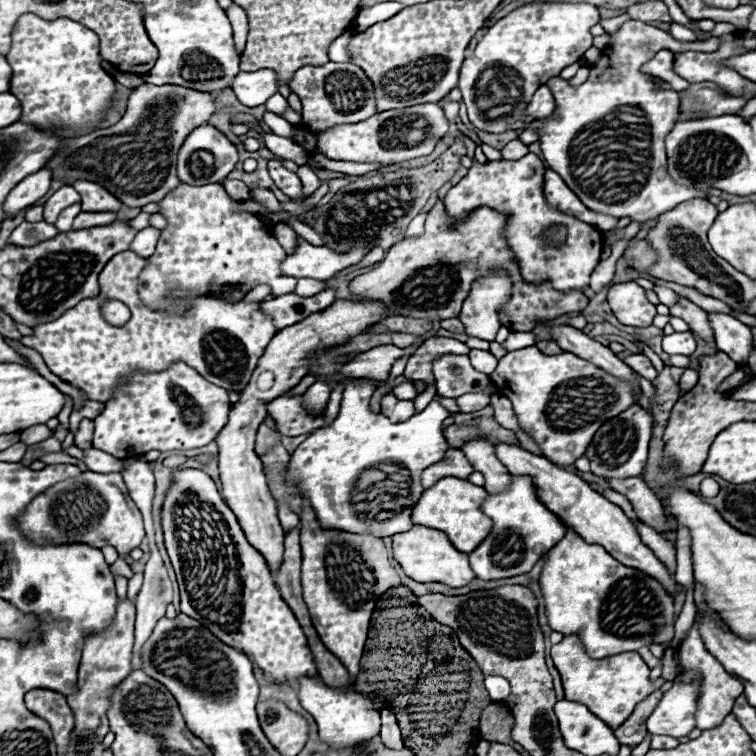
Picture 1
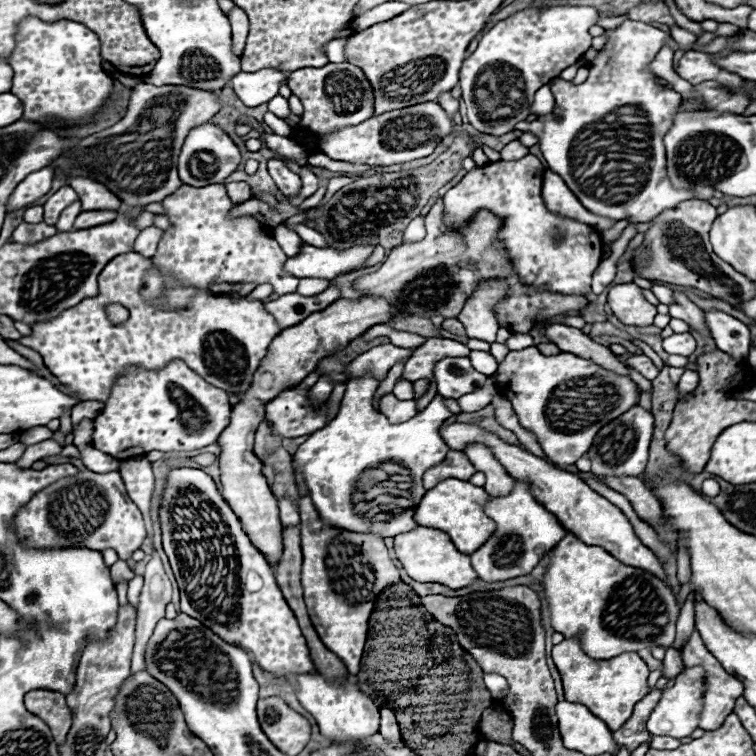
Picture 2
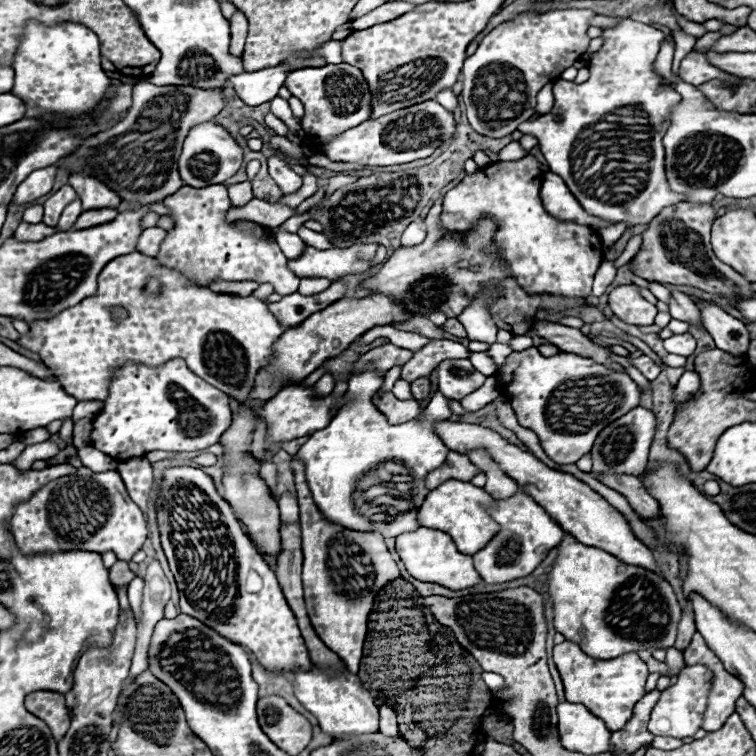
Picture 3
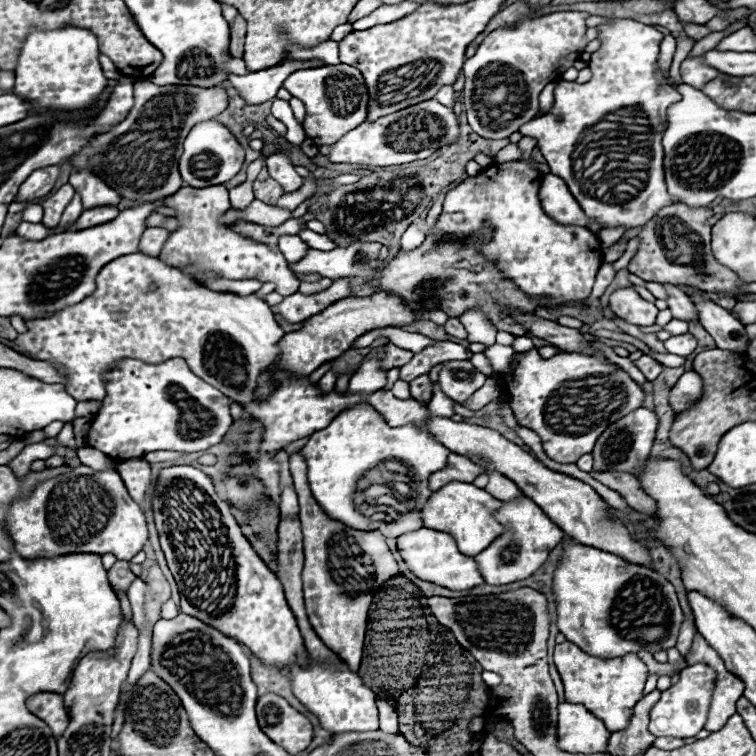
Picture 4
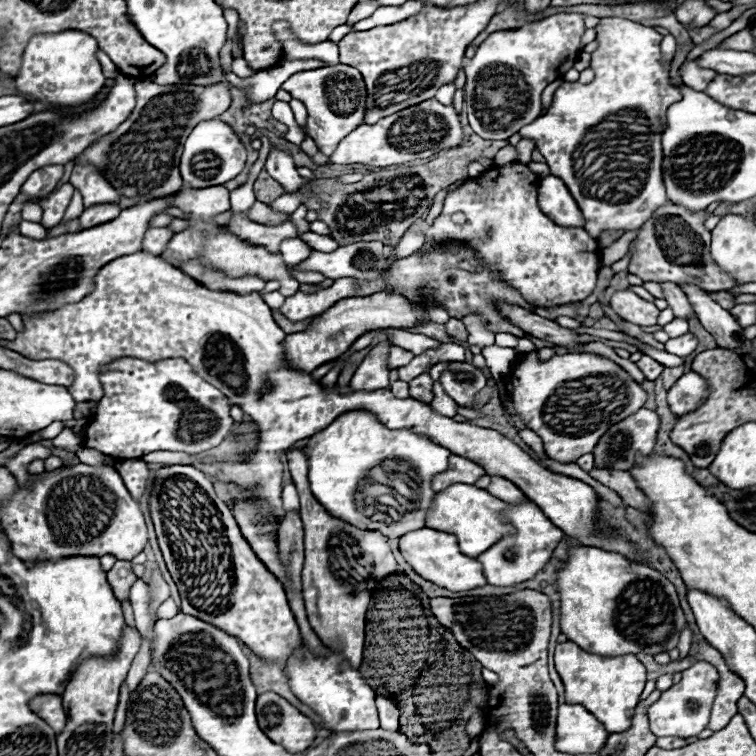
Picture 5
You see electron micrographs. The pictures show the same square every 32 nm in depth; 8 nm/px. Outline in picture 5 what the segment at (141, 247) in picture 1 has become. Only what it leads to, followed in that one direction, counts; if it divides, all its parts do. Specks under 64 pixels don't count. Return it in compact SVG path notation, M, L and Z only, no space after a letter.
M148 228L142 240L142 250L150 254L162 254L170 238L172 232L168 228Z

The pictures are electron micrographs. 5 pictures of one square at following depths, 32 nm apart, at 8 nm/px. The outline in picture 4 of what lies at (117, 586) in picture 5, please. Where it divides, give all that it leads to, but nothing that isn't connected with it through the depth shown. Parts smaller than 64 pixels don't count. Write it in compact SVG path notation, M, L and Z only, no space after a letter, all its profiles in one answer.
M118 560L110 570L108 570L108 580L116 592L126 592L128 586L132 584L136 576L130 572L130 564L124 560Z

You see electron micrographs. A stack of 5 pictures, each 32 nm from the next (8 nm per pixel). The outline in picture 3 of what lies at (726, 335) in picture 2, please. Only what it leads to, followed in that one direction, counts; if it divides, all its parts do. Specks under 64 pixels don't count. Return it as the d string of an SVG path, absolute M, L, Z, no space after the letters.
M702 306L702 324L716 340L716 346L736 358L746 356L750 336L746 324L718 306Z

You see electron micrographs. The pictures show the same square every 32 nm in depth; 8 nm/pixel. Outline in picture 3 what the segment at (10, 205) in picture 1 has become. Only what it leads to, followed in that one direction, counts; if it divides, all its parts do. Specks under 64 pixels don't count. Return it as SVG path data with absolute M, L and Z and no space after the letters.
M50 166L50 168L40 168L36 172L32 172L18 188L16 188L16 194L12 196L12 202L10 204L16 204L16 206L24 206L24 204L32 204L34 200L38 200L40 196L48 194L52 190L52 184L54 184L54 178L56 178L56 168Z

